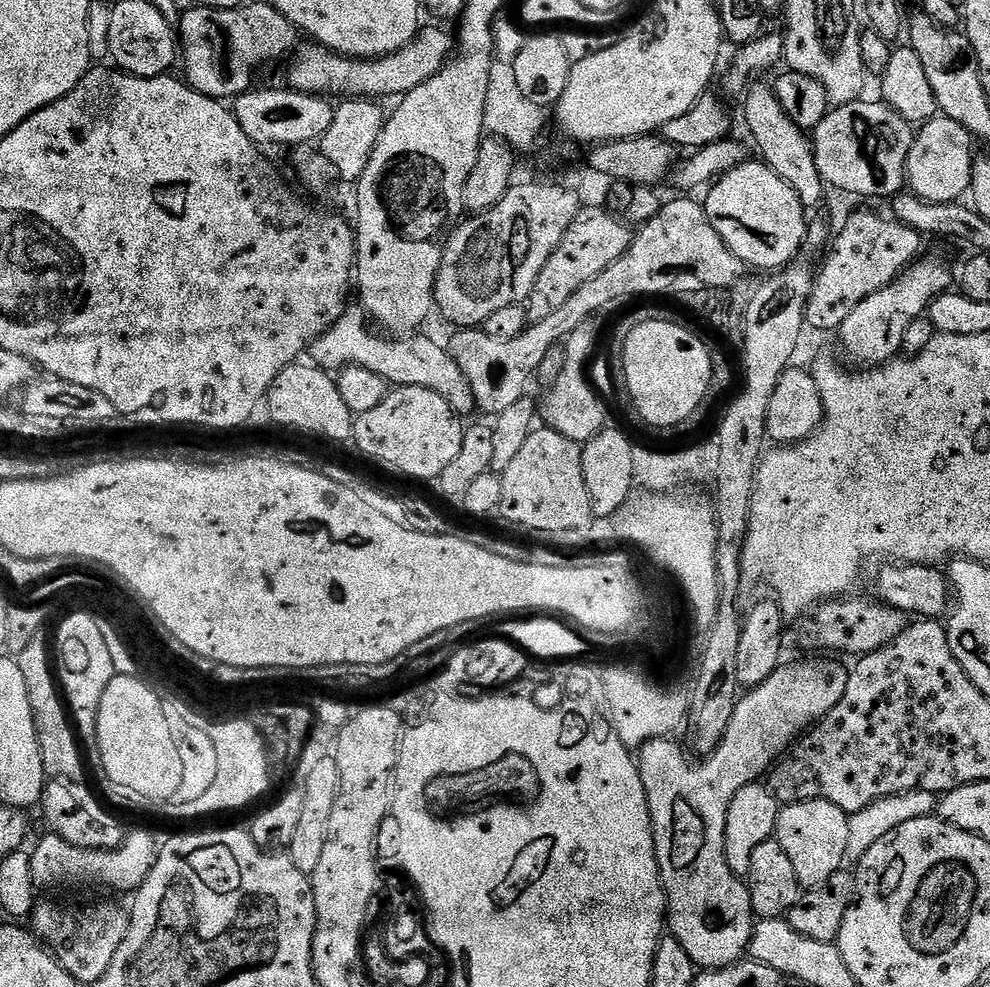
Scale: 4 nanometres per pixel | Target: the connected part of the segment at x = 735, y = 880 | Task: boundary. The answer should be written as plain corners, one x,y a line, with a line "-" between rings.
824,659
828,660
785,663
777,668
774,674
770,674
766,682
745,691
737,699
734,718
730,718
730,726
720,739
720,744
703,758
696,758
700,760
691,760
672,738
649,741
639,749
640,777
648,791
656,857
664,883
664,893
668,896
666,924
682,950
690,954
697,969
729,968
731,964
738,964
745,959
749,951
754,927
752,899
747,883
741,877
735,876
726,862
726,814
730,810
730,802
734,802
734,794
738,794
742,786
757,783
817,720
821,720
827,712
834,710
834,706
838,706
838,702
842,702
842,694
846,694
849,669
843,668
836,661
839,659

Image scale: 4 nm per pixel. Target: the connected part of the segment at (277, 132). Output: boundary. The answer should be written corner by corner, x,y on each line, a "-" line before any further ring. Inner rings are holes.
284,86
264,88
261,92
256,91
249,90
243,96
235,97
234,111
236,121
242,126
246,138
250,138
258,146
265,146
264,144
304,144
300,146
308,146
311,145
308,144
311,140
312,143
319,141
320,137
326,134
326,130
330,130
330,124
334,122
335,107
331,103
328,105
323,95
294,92

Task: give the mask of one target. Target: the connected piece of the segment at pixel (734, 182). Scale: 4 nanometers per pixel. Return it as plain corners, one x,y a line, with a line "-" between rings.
755,163
739,164
719,177
707,189
708,197
703,197
704,213
710,218
710,226
718,230
718,238
749,269
779,270
797,259
800,247
806,244
810,220
804,217
806,210
790,182
778,178
767,164

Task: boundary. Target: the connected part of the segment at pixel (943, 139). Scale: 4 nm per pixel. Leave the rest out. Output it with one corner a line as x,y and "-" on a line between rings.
937,114
925,124
919,125
912,137
910,154
906,162
907,187
912,195
929,204
951,204
972,186
972,161
974,159
974,137
958,126
949,116

